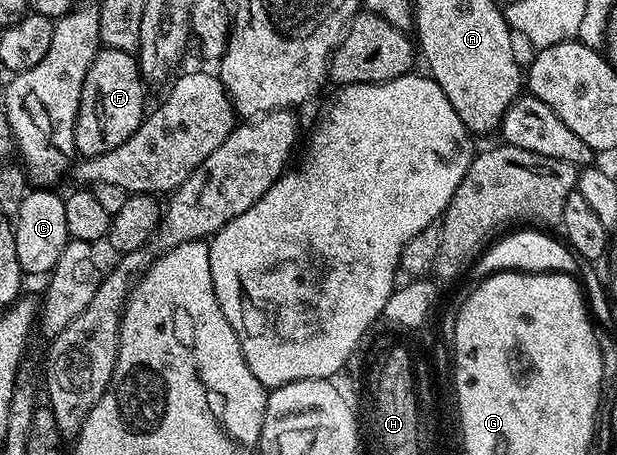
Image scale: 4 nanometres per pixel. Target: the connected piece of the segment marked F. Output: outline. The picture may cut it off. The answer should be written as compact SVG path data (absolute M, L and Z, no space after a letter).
M107 48L99 50L82 84L82 100L76 117L77 155L93 158L130 140L146 117L144 89L146 83L140 77L140 64L135 53Z

